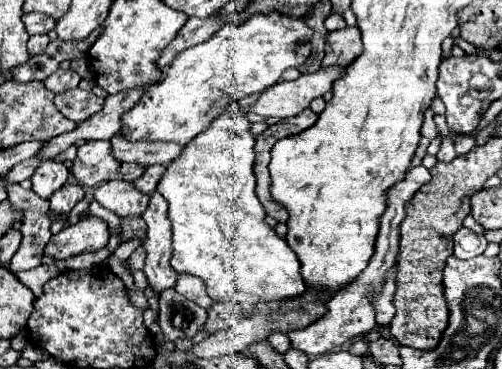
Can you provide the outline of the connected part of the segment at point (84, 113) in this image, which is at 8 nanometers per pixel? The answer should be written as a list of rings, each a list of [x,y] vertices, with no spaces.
[[[74,88],[74,90],[66,90],[62,94],[56,94],[54,104],[66,118],[70,118],[74,122],[82,122],[82,120],[90,118],[92,114],[100,112],[104,100],[98,98],[94,92]]]

